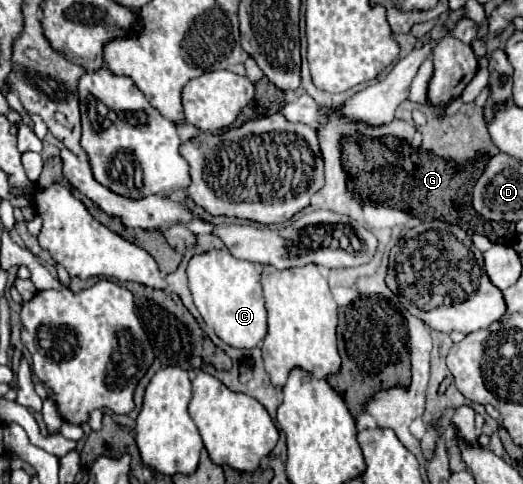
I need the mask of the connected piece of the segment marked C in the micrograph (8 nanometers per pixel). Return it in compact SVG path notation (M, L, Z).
M209 249L189 259L187 277L195 307L219 339L239 349L259 345L267 331L267 317L259 285L259 267L255 263L235 259L227 249Z

